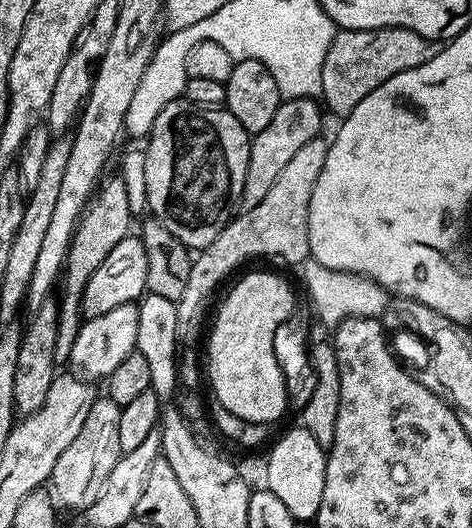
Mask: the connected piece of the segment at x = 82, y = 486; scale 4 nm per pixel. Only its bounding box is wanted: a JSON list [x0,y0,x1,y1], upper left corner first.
[51,395,122,511]

